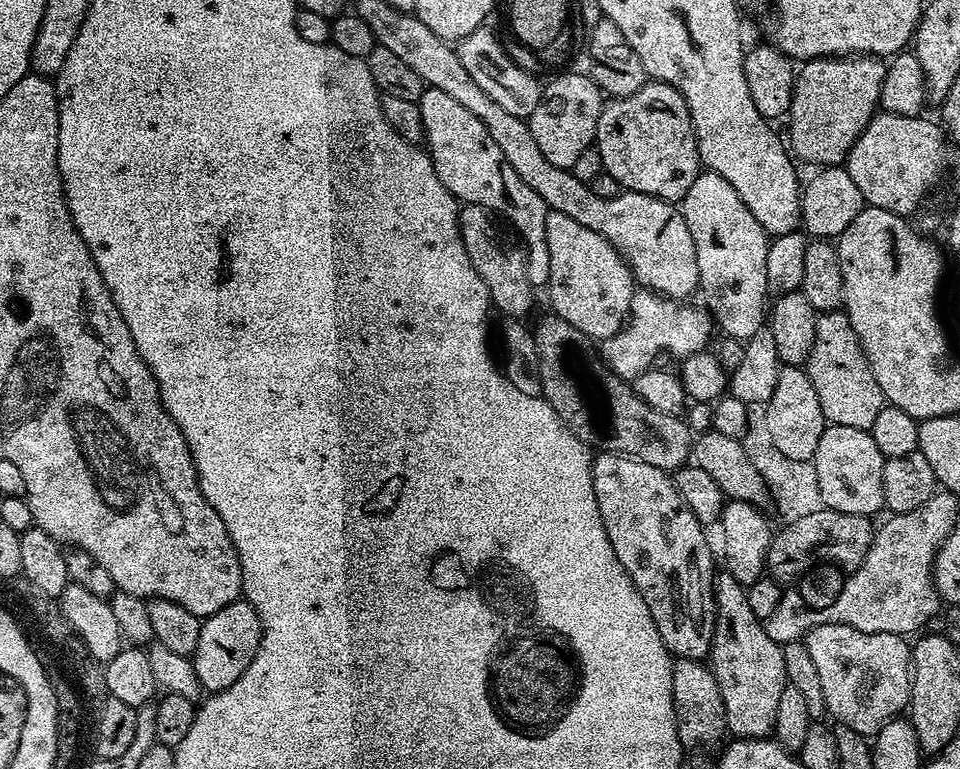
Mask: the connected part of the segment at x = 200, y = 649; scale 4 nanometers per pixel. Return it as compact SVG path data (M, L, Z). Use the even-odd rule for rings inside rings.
M235 600L230 606L222 606L218 614L203 617L198 646L190 657L201 689L211 694L234 686L234 682L238 682L238 678L246 674L259 645L260 619L254 606L250 606L247 600Z

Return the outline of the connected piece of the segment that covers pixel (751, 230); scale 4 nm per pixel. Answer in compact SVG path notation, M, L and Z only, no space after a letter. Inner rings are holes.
M707 170L701 171L698 178L694 178L694 186L690 186L690 190L686 190L682 201L682 211L686 218L686 226L690 226L690 238L694 238L694 254L698 262L698 274L700 275L699 291L704 292L703 303L706 305L707 311L710 313L711 319L714 321L715 327L724 331L723 335L729 340L739 340L748 342L748 339L759 330L760 327L765 327L766 324L766 304L764 308L764 299L769 299L766 278L766 258L770 237L764 231L764 227L758 222L758 218L754 218L754 214L750 214L750 210L746 210L746 202L742 202L742 198L738 198L738 190L734 190L734 186L730 186L730 182L726 182L726 178L722 178L716 172Z

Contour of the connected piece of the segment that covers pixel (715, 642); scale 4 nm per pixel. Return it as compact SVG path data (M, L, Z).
M724 570L715 577L714 595L716 598L716 629L712 635L710 667L722 690L724 703L724 722L729 733L741 740L762 740L773 735L778 714L778 702L782 699L782 690L788 684L784 649L766 634L763 623L750 610L745 585L738 583L728 571Z

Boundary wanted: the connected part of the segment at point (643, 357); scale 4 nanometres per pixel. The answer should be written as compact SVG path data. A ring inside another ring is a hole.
M647 290L633 291L626 323L602 344L602 359L609 370L622 380L635 382L659 361L656 360L659 356L683 358L705 351L709 347L708 335L714 332L709 313L703 307L695 308L688 303L692 302L681 302Z

